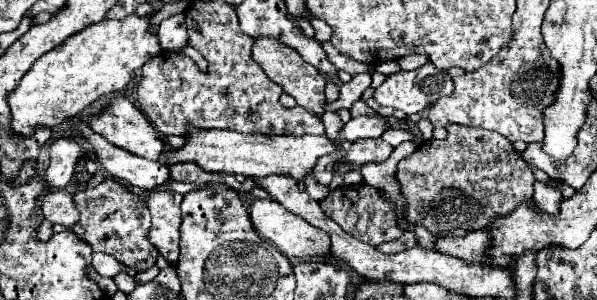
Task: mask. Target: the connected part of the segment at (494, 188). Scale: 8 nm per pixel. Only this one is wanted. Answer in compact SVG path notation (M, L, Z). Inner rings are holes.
M450 124L446 130L446 140L440 140L440 144L422 144L412 155L398 163L398 182L402 188L402 196L408 202L406 218L412 226L420 224L432 234L452 238L464 236L472 230L484 228L496 216L504 216L516 206L520 206L520 202L532 198L532 186L536 182L534 174L504 136L488 132L484 128L468 128L454 124Z

